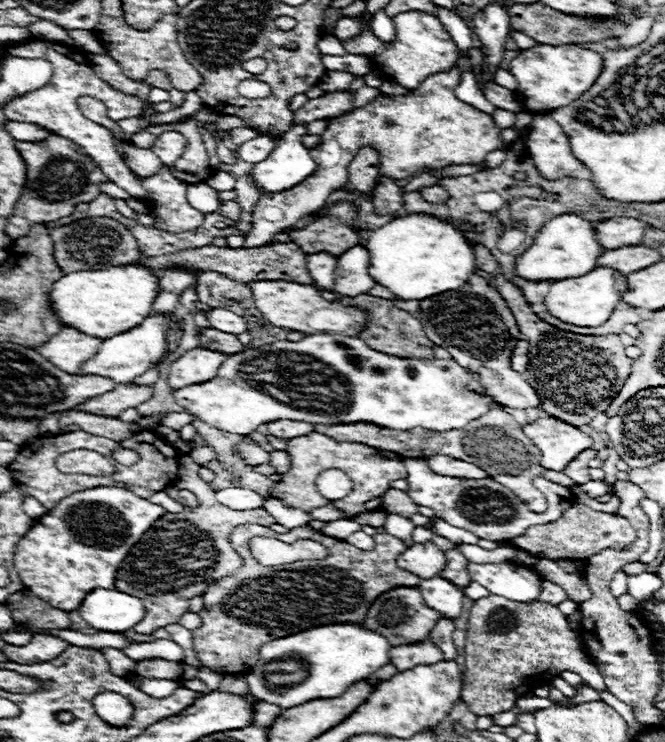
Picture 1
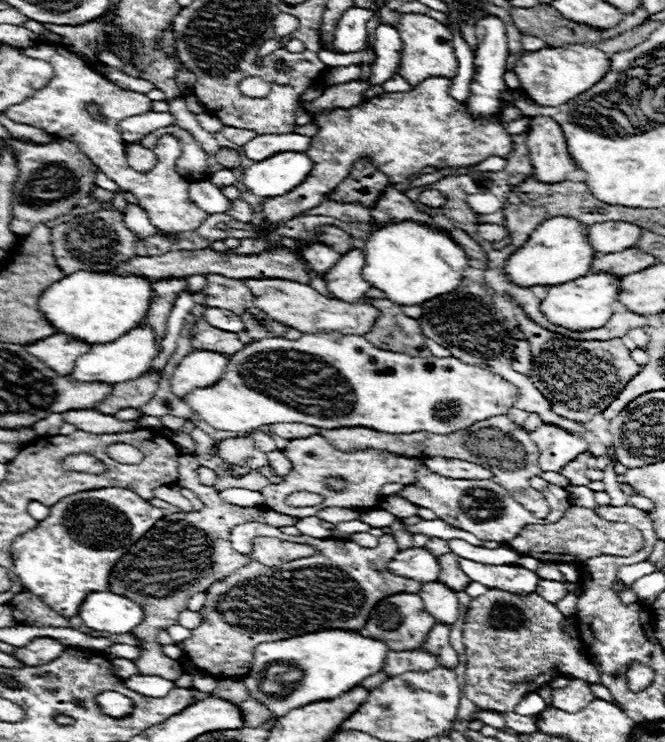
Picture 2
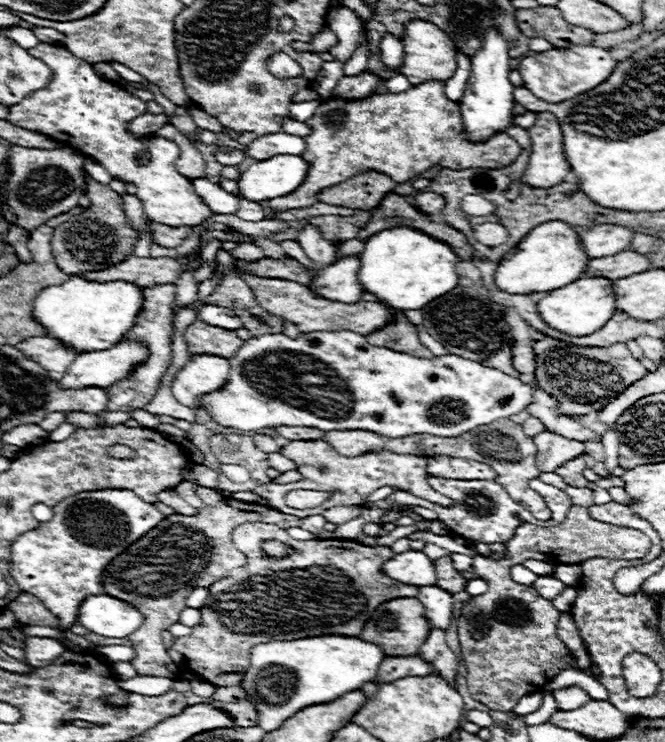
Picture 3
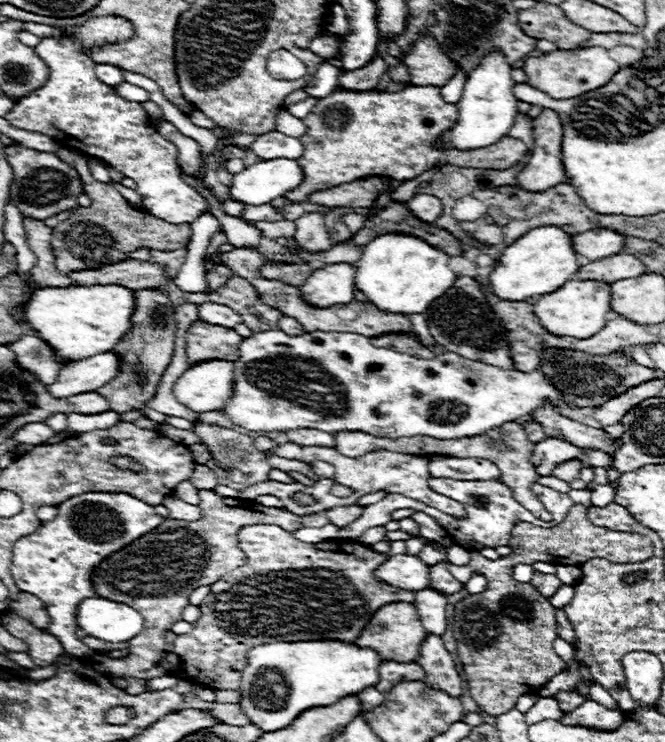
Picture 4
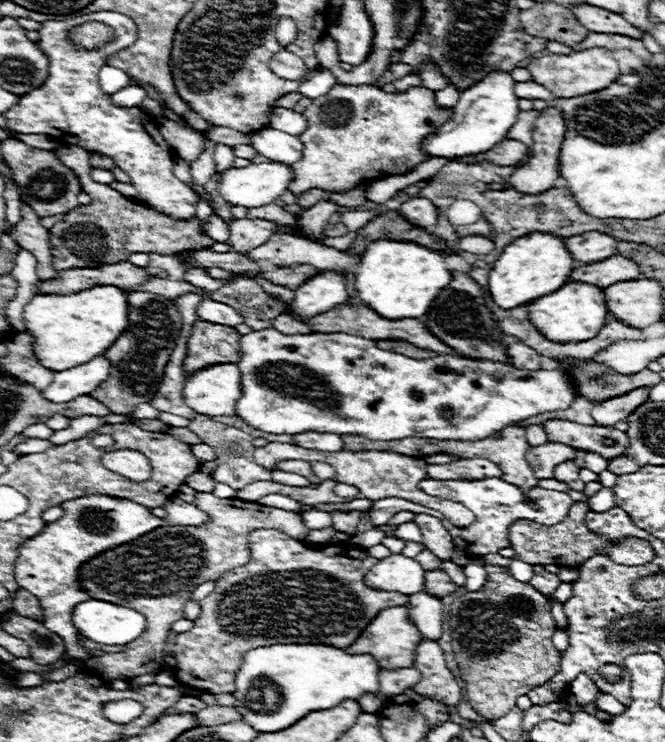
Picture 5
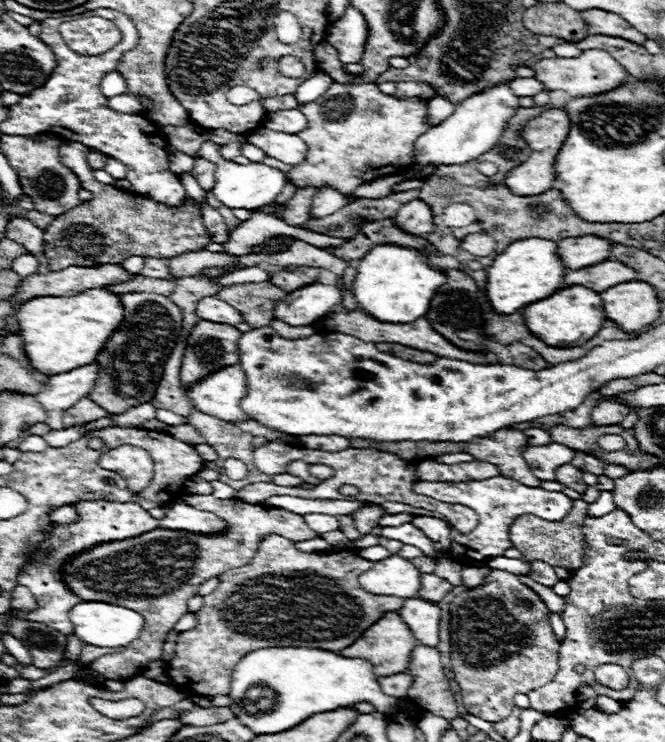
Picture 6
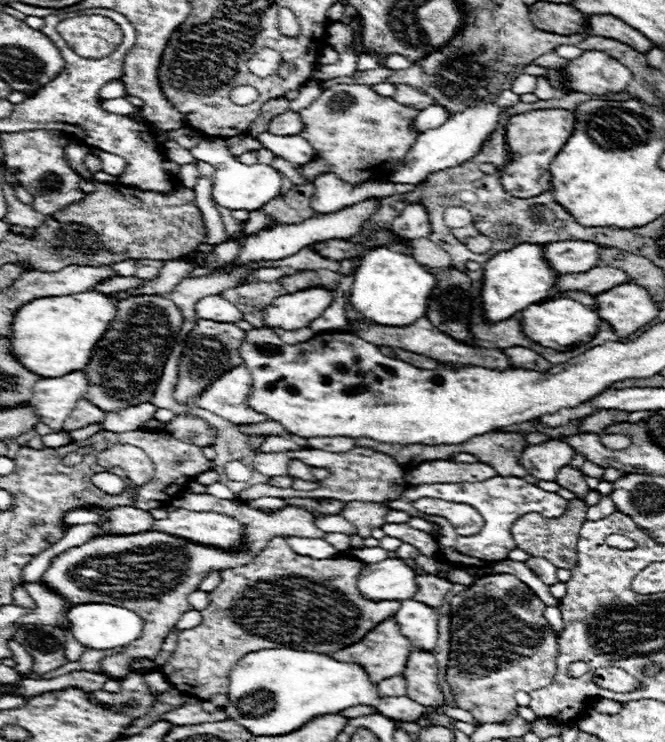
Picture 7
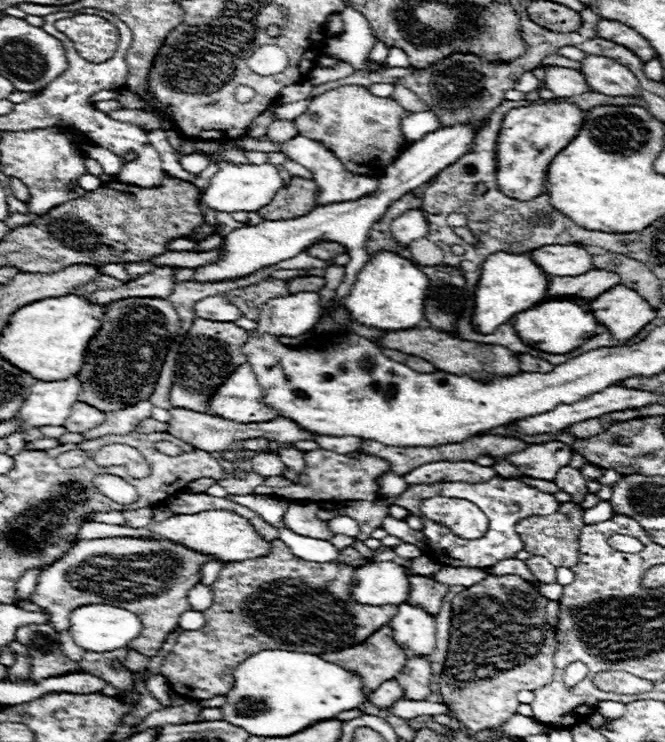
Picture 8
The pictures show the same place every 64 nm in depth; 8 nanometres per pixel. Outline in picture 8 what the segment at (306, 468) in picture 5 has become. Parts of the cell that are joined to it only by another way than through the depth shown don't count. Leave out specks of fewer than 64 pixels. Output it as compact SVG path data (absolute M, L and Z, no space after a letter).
M284 448L280 450L280 458L288 468L294 468L296 472L304 472L304 452L298 448Z

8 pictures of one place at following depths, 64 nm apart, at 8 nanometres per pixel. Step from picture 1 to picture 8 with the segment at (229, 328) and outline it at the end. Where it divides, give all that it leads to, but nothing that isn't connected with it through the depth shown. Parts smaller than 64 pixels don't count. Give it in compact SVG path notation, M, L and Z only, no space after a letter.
M208 296L196 304L196 316L212 322L236 322L242 312L226 296Z

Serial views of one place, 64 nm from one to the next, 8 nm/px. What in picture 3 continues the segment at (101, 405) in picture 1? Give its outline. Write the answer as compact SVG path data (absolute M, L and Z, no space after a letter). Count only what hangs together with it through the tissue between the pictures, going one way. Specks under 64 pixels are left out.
M160 284L160 286L152 286L152 288L144 288L144 304L140 314L136 316L136 324L134 328L124 336L130 340L140 340L148 346L148 360L144 364L138 364L128 378L112 384L106 388L108 392L108 410L120 410L120 412L132 412L136 408L142 408L144 404L148 404L154 394L156 388L160 384L160 378L164 376L170 360L172 360L172 332L174 332L174 300L176 300L176 286L174 284Z

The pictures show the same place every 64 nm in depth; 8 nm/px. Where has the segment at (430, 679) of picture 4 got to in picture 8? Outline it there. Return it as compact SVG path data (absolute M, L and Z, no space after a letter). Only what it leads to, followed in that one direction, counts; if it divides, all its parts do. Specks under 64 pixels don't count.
M408 658L402 672L396 676L404 688L406 700L426 700L430 694L430 664L426 658Z

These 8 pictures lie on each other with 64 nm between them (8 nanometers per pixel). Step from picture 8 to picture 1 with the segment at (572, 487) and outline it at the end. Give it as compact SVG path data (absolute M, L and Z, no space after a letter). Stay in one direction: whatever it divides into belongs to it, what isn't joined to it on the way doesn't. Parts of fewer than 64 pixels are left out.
M588 448L584 452L580 452L580 456L576 456L576 460L572 460L572 464L568 464L568 468L564 468L564 474L568 478L574 480L574 484L586 484L590 480L590 474L588 474L588 460L596 458L596 450Z

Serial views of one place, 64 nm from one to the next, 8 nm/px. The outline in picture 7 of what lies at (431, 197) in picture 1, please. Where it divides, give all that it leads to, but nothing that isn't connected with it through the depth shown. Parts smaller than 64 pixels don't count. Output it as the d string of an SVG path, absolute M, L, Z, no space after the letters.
M410 204L406 206L394 220L390 230L400 236L402 240L416 240L416 238L426 238L430 230L430 220L428 212L422 204Z

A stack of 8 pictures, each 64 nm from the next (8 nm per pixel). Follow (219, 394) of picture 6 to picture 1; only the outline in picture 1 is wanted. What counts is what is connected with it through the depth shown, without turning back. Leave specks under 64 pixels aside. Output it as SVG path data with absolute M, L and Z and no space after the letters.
M194 348L186 352L180 360L170 364L168 384L170 388L184 388L190 384L202 384L216 378L220 366L224 364L226 354L212 352L204 348Z

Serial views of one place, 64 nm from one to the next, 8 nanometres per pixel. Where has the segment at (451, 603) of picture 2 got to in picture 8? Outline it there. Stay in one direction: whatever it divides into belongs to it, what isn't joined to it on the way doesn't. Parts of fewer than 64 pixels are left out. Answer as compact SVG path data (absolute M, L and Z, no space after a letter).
M400 604L398 614L390 620L394 640L400 642L408 656L430 656L436 648L434 616L418 606Z

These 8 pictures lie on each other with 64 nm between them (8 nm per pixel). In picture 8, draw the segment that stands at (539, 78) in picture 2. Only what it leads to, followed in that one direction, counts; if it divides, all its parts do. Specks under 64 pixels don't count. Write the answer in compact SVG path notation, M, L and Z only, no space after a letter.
M586 56L582 62L582 72L594 92L606 96L634 96L640 88L636 76L622 64L604 56Z

